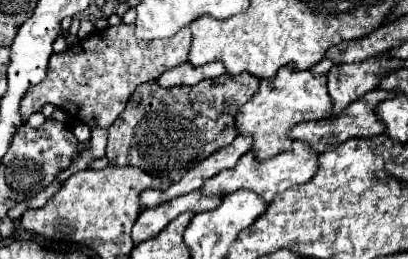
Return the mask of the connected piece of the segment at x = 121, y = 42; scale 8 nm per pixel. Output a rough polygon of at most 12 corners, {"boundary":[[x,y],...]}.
{"boundary":[[191,29],[95,31],[49,59],[21,101],[111,127],[133,91],[187,61]]}

